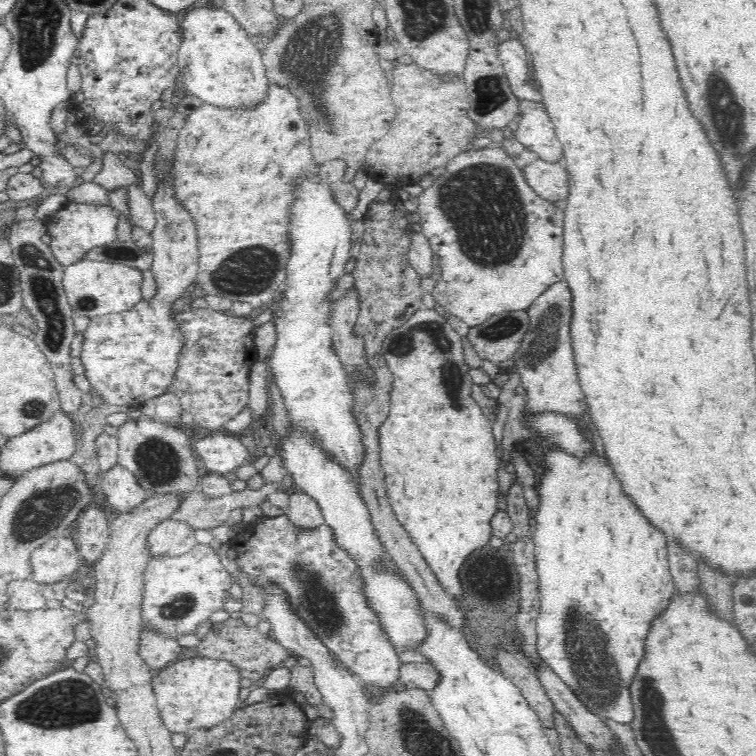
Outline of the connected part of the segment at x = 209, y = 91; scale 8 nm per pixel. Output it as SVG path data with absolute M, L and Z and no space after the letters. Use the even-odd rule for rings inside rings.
M219 4L214 6L202 6L192 9L185 15L181 15L180 28L182 31L182 44L177 52L179 62L179 74L189 94L198 96L202 102L218 108L240 108L242 111L256 108L268 92L264 64L262 64L261 52L255 46L254 38L248 35L237 25L237 22Z

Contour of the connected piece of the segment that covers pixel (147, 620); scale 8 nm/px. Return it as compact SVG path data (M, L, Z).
M198 544L179 556L152 556L143 570L141 592L141 630L176 638L192 634L230 598L228 592L234 579L220 563L216 550Z

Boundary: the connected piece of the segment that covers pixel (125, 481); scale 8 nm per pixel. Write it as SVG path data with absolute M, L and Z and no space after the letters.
M119 465L107 470L102 476L102 494L106 506L119 513L132 511L147 498L133 474Z

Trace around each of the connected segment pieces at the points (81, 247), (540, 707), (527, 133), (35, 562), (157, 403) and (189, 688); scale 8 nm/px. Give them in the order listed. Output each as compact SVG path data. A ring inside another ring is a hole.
M68 202L60 210L57 210L54 216L50 216L47 221L42 222L45 225L45 231L52 237L52 243L48 245L52 257L56 263L62 267L69 266L81 261L87 256L87 253L94 248L105 246L106 244L117 244L118 214L112 206L90 206L89 204L74 204Z
M498 648L496 660L496 668L519 688L520 694L527 700L528 706L533 709L543 727L554 728L553 704L540 686L541 682L536 678L528 661L515 653L508 653L504 648Z
M517 98L516 120L518 130L513 139L528 147L540 159L558 161L562 157L562 145L541 100Z
M52 538L28 556L30 578L40 584L62 582L76 572L82 557L68 538Z
M171 386L162 396L145 400L141 404L141 408L137 410L137 413L148 415L156 422L181 426L180 415L182 411L180 398L176 396L176 391Z
M194 654L190 658L171 661L159 670L156 670L151 678L151 685L157 700L160 717L164 727L171 733L191 734L190 730L203 730L206 727L215 726L223 722L232 714L232 710L240 708L240 670L234 663L222 659L211 659Z

